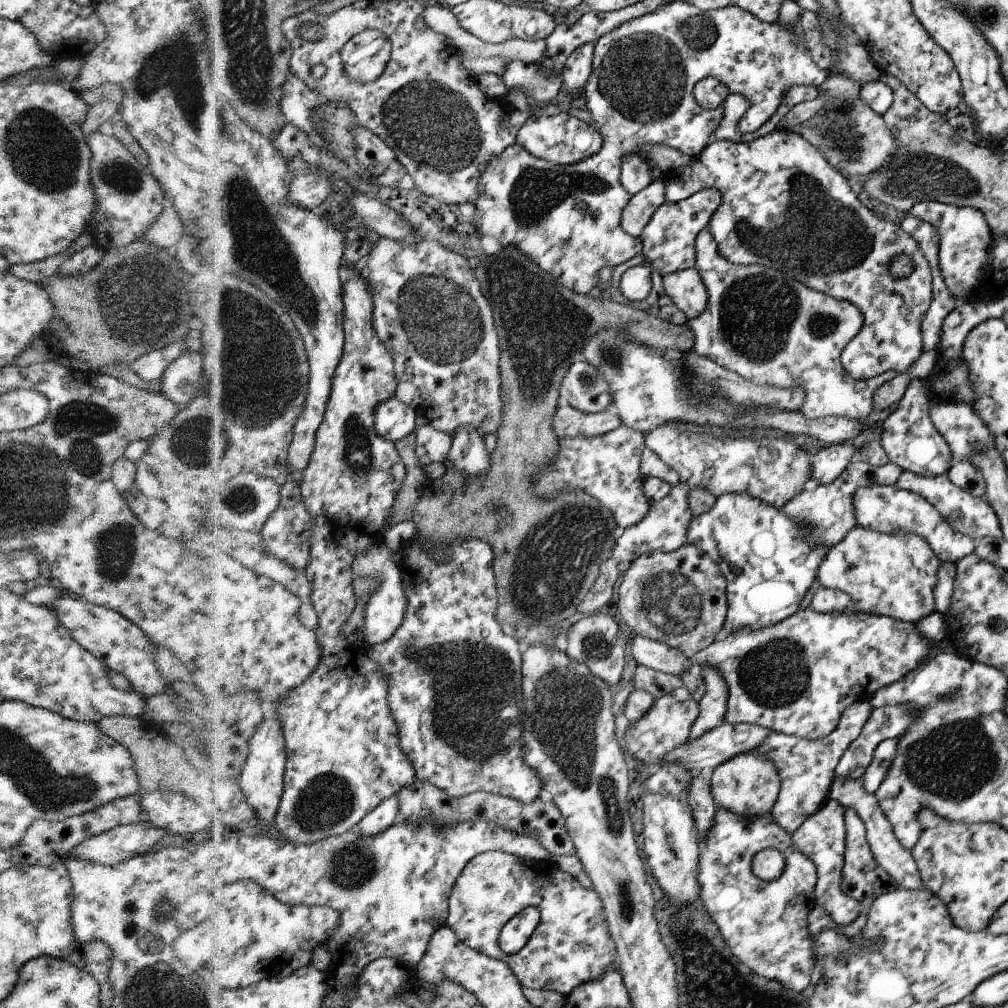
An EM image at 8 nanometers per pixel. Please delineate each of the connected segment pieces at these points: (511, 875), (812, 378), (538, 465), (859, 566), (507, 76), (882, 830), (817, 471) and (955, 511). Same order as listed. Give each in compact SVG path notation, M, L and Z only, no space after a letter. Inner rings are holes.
M486 851L478 854L466 865L464 872L458 877L458 884L450 899L449 926L458 933L458 940L466 946L482 954L490 955L505 962L520 980L523 988L556 991L564 996L584 986L586 982L594 982L596 978L606 976L606 968L617 961L616 943L609 934L604 921L605 904L601 895L592 888L587 889L569 871L563 871L552 859L547 861L518 858L518 855L506 854L502 851ZM534 906L540 910L540 922L522 950L516 954L502 952L500 945L501 930L513 916L522 910Z
M704 229L696 240L696 270L709 288L710 308L687 325L694 334L694 352L713 359L721 367L740 374L758 385L770 384L778 388L804 388L806 402L801 413L809 419L826 416L844 416L864 420L874 411L874 392L898 376L888 371L870 380L858 380L844 370L840 360L842 349L861 332L864 317L854 303L834 299L823 292L812 290L792 275L762 265L744 265L730 262L721 253L710 231Z
M505 246L502 252L498 252L496 255L487 255L488 258L473 270L476 278L480 281L482 292L484 296L489 299L489 303L493 307L493 319L497 325L497 331L501 339L501 397L504 403L505 418L501 421L499 430L496 430L497 444L494 448L494 452L490 453L490 470L486 474L480 474L476 478L470 478L470 474L466 475L466 470L456 470L454 467L456 464L452 460L446 462L448 467L448 474L445 474L440 479L430 479L430 486L426 484L426 492L422 496L422 502L418 504L416 508L416 514L414 514L414 521L417 526L422 530L422 536L424 540L432 540L434 546L442 546L442 542L456 542L458 538L476 538L488 542L495 552L496 561L494 561L494 570L496 570L497 576L497 590L500 592L500 608L497 609L497 621L502 623L502 626L508 630L513 631L518 626L547 626L552 627L559 625L560 622L571 618L576 612L579 611L581 602L593 590L593 586L596 584L598 578L601 577L601 569L605 562L613 556L614 546L617 545L617 535L620 531L617 520L613 518L613 512L602 506L598 499L594 496L586 493L580 496L580 492L570 491L570 500L550 500L542 499L540 496L534 494L534 478L538 478L538 470L546 470L543 465L552 464L549 461L550 458L556 458L558 456L558 450L560 450L560 442L558 435L554 434L552 430L552 418L554 418L554 412L556 412L556 406L558 406L558 396L561 392L558 392L560 384L564 384L567 373L572 367L572 356L576 352L581 352L585 348L586 342L589 341L590 337L594 334L602 332L609 328L614 330L625 330L626 334L636 336L636 310L628 302L619 303L615 299L611 299L608 296L604 296L601 299L592 298L583 294L578 294L574 290L568 290L565 286L562 286L559 282L556 282L550 274L546 274L537 263L532 262L529 258L526 258L525 254L522 254L521 250L513 246Z
M856 526L842 542L829 549L818 569L817 580L820 586L848 594L855 608L864 614L892 616L917 624L936 610L935 589L941 566L941 558L921 535L882 534Z
M506 60L506 70L502 74L502 80L508 91L518 88L524 94L528 94L534 102L551 102L560 92L563 79L554 72L546 72L540 64L522 62L522 60Z
M837 778L833 781L833 786L829 793L830 798L840 801L844 807L857 810L865 822L865 830L868 834L869 846L872 848L873 856L877 862L889 873L889 875L898 884L901 889L922 890L925 883L922 882L921 873L917 867L917 861L913 857L912 850L908 850L901 842L898 842L897 835L894 834L893 823L881 808L881 802L877 795L865 788L865 783L861 778L856 780L846 780L846 778Z
M852 442L824 445L821 449L816 450L812 464L813 479L820 485L830 484L857 457L855 452Z
M903 471L895 486L922 495L922 498L929 500L937 507L945 519L954 527L954 530L970 536L973 541L986 537L1000 538L1004 536L1000 519L990 502L985 497L978 498L977 495L962 490L949 478L948 474L937 477L923 477L910 471Z

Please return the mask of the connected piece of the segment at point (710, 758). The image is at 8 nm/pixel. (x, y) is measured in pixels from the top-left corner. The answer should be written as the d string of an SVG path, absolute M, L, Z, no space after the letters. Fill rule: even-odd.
M725 720L722 726L716 726L714 730L710 730L704 737L698 738L697 741L692 740L692 742L690 742L688 740L682 744L682 746L678 746L677 749L674 749L673 752L662 761L662 764L670 762L670 760L682 762L682 764L688 767L694 774L702 775L712 772L714 768L718 768L719 764L724 764L724 762L732 760L732 758L738 756L738 754L744 754L745 752L756 749L770 734L772 734L772 730L768 730L768 728L749 724L730 724Z

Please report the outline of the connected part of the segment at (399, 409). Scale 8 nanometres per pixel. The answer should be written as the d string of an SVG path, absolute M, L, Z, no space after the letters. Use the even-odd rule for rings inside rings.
M391 398L380 406L377 412L378 434L394 442L410 436L417 430L416 409L404 404L400 398Z

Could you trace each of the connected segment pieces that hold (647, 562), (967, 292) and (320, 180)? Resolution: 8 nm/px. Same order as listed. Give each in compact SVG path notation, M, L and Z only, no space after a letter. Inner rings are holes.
M686 544L672 552L652 550L637 558L624 576L618 592L618 621L631 633L637 633L662 641L670 648L684 646L682 652L690 657L696 652L696 632L700 630L698 646L710 646L722 632L729 614L729 588L726 576L700 546Z
M939 200L918 203L909 214L922 222L929 222L940 231L940 267L945 283L952 291L958 304L969 300L973 289L982 282L984 268L989 268L993 254L993 232L982 211L972 207L945 204Z
M317 172L310 174L299 174L294 179L292 198L298 202L298 206L306 206L306 210L314 210L330 196L333 192L332 182L330 182L328 172Z

